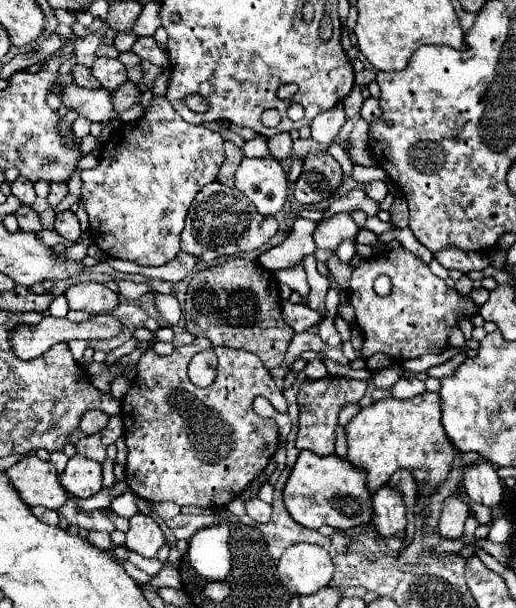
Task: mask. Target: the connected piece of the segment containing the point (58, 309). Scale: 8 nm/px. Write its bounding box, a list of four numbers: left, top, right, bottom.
[47,295,69,317]

